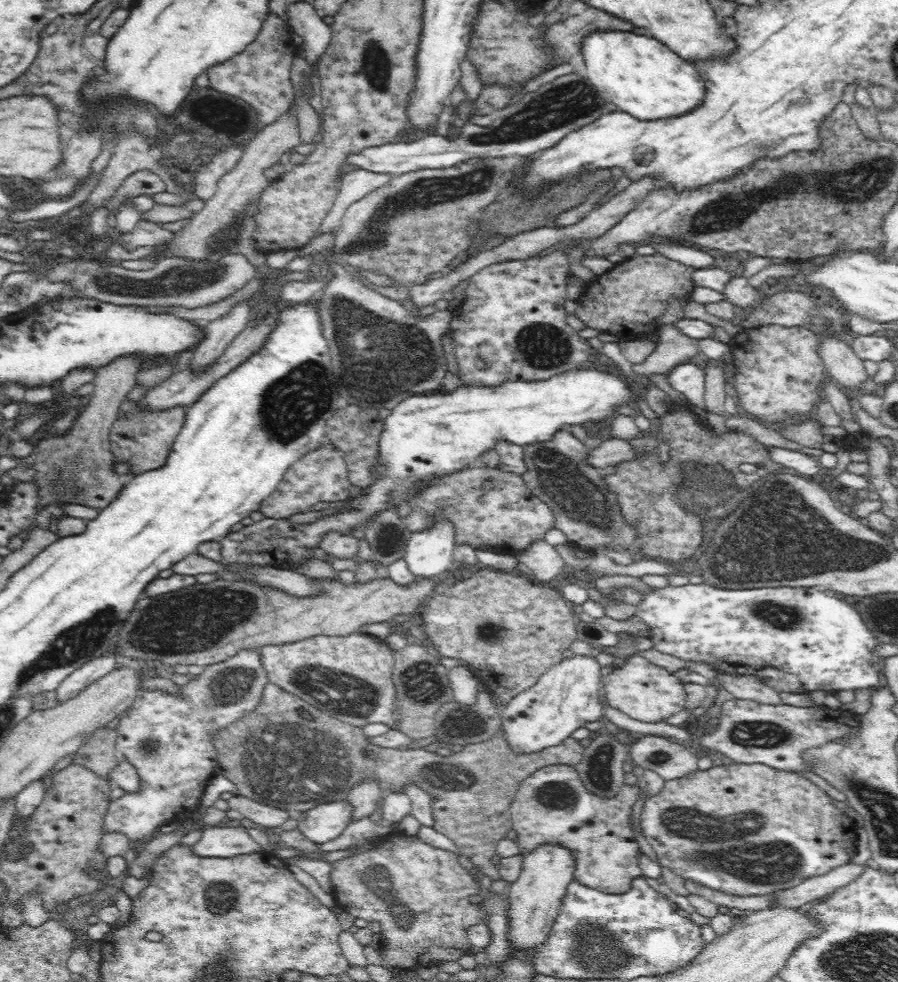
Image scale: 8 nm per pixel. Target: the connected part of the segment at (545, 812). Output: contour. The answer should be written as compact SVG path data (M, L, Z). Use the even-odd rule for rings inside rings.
M552 765L538 769L520 782L510 803L511 829L516 831L520 855L539 847L566 847L574 855L572 883L581 882L605 894L625 894L632 881L643 875L638 865L639 846L632 833L632 805L640 788L625 782L613 799L600 798L582 784L573 766Z

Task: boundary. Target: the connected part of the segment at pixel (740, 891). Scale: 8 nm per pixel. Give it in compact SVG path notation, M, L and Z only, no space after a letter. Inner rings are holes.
M728 764L699 770L682 778L667 780L662 793L651 796L646 799L640 814L640 827L642 827L642 835L646 837L646 841L656 853L657 862L662 867L670 868L676 875L684 879L690 879L704 887L718 890L724 894L732 894L733 896L766 896L774 895L780 890L788 890L790 888L800 886L803 880L810 877L832 872L838 866L844 866L851 862L852 857L856 854L854 842L857 836L854 836L854 824L848 818L832 818L834 814L842 814L843 811L832 804L832 797L824 792L820 787L814 785L810 780L799 776L798 773L792 773L786 770L773 769L768 765L754 764Z

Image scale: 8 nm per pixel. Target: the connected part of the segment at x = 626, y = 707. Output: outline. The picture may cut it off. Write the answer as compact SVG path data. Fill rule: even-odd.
M640 652L630 655L622 667L604 675L601 682L610 707L642 722L662 722L686 708L684 683L672 672L644 658Z

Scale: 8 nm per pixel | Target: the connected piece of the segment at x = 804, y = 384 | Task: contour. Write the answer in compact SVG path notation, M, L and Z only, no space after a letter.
M770 325L744 329L734 337L733 361L738 366L734 388L746 412L778 424L790 416L802 416L814 410L820 391L828 378L818 354L819 339L808 328Z

